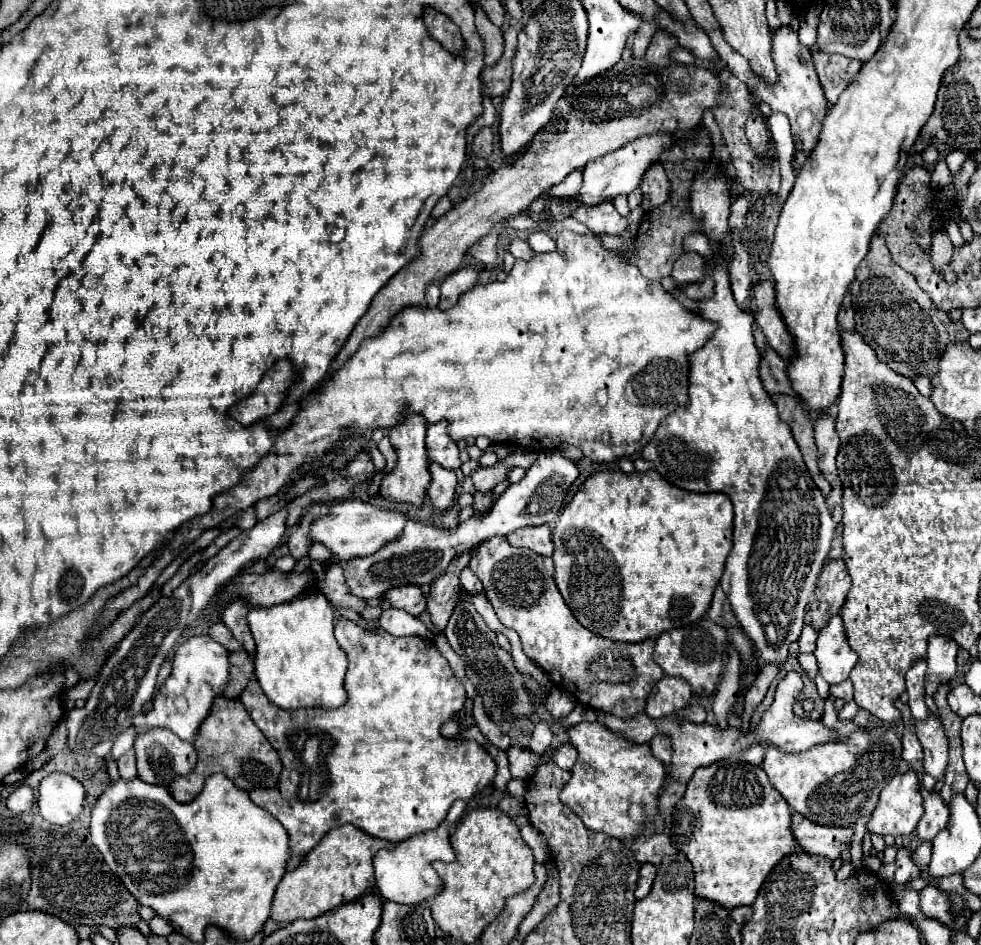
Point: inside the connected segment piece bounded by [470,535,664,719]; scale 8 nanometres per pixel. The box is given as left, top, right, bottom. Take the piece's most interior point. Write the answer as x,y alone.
614,678

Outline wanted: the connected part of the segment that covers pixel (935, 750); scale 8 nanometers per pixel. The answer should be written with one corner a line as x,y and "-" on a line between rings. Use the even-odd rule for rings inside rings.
928,711
924,721
914,721
916,735
924,747
924,773
940,779
944,777
948,765
948,741
944,739
944,729
938,717

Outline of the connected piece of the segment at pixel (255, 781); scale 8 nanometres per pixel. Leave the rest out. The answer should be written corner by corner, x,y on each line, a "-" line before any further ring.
226,697
214,699
210,713
200,723
198,733
194,735
192,743
194,743
194,747
198,751
196,769
188,777
178,777
178,779
184,779
184,781
176,779
168,787
170,795
180,803
192,801
202,791
202,785
204,785
206,777
216,773
216,771
224,771
226,777
230,781
234,781
234,785
244,789
244,791
250,791
252,787
264,787
266,789
266,787
274,787
278,783
282,763
280,763
276,751
272,749
272,745
268,743
268,739
254,725
248,711
244,709
244,705
238,699
226,699

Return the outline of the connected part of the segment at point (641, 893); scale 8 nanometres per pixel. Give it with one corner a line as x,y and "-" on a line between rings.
646,863
640,867
640,873
638,873
638,887
636,887
636,899
644,899
648,893
650,893
650,887
654,883
654,877
656,877
656,865
652,863

